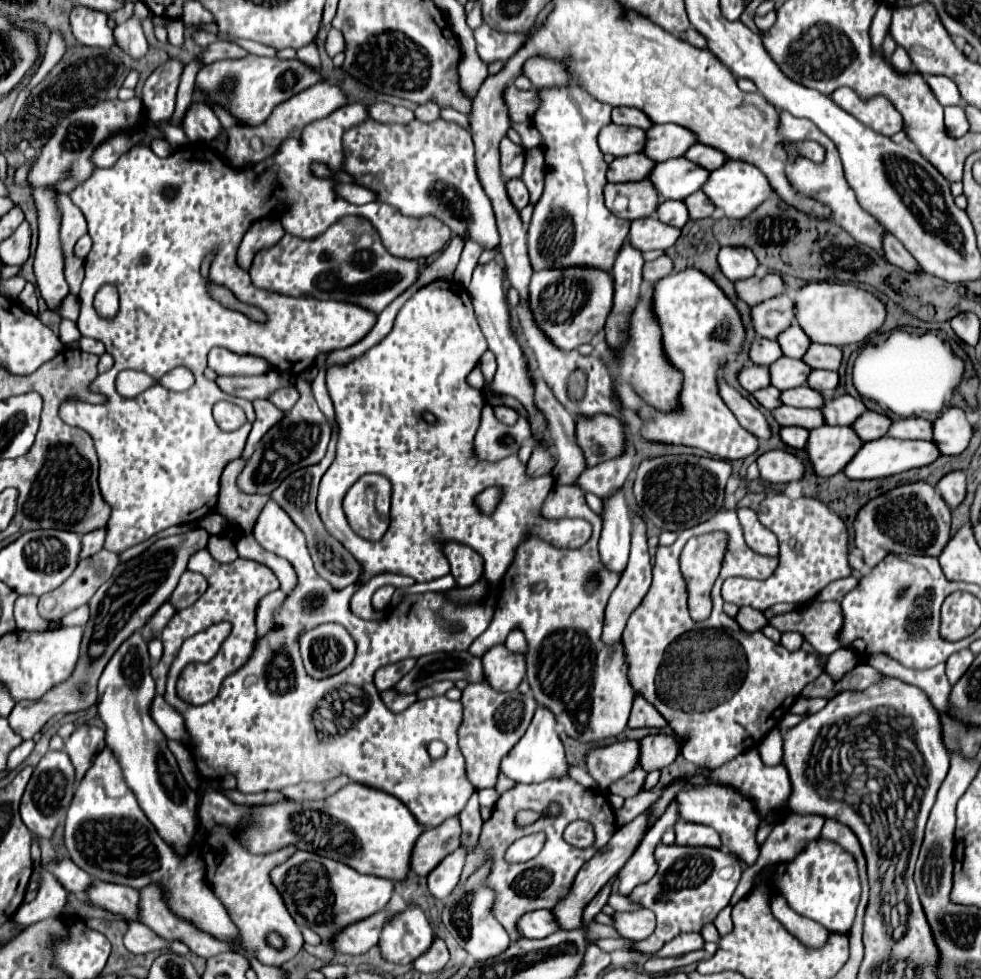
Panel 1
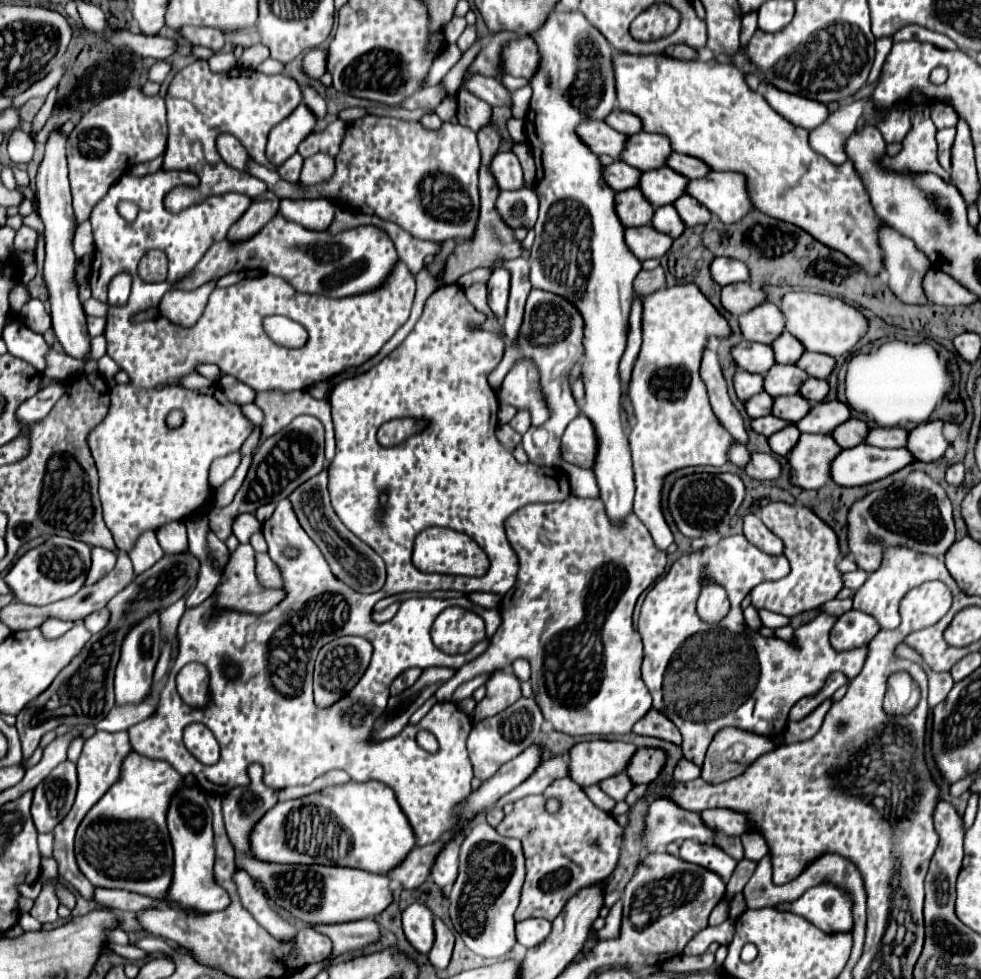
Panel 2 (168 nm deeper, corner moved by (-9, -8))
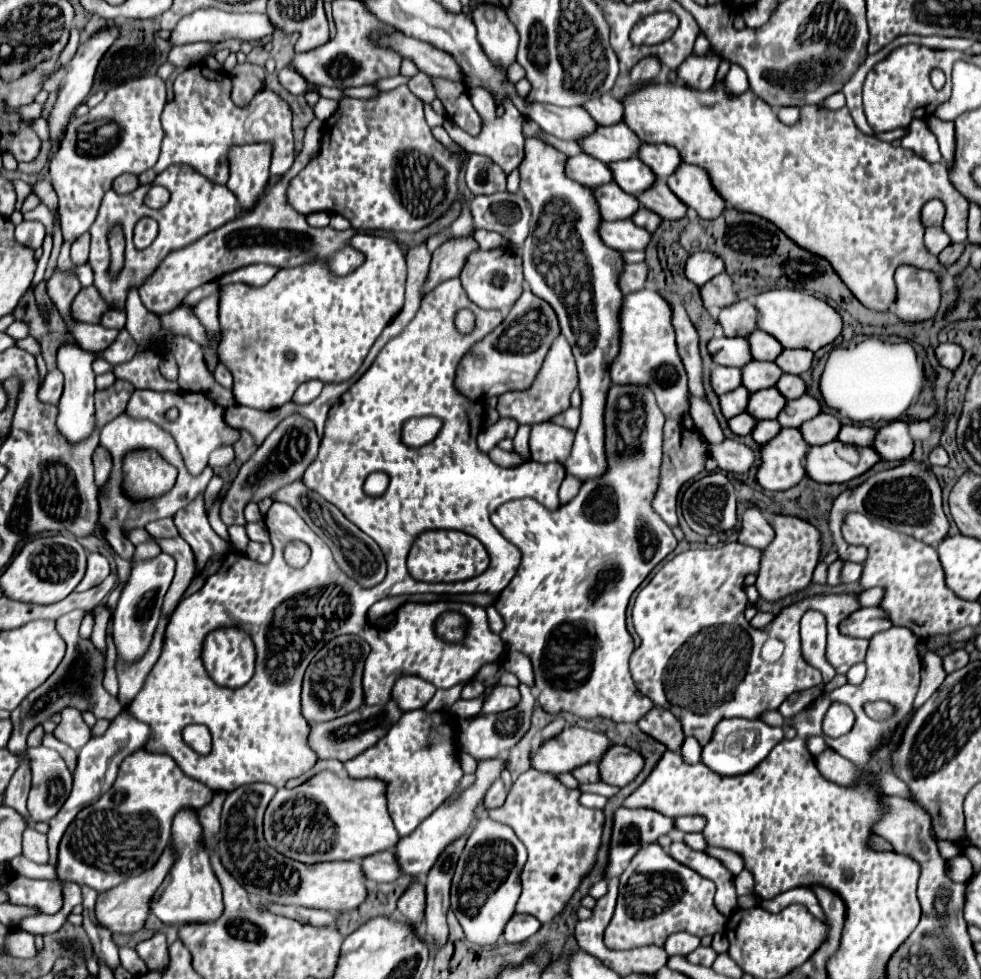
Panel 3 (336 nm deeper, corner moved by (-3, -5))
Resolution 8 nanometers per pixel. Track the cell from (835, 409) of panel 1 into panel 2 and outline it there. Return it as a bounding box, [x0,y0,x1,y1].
[796,401,850,435]

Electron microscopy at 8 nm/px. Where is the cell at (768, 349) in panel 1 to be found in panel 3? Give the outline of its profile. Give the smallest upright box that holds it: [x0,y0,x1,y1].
[708,338,752,368]

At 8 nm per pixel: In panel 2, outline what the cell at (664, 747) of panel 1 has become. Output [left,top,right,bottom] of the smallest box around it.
[626,747,662,785]

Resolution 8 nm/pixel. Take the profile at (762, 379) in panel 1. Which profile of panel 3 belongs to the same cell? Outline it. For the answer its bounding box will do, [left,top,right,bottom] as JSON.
[710,366,740,396]

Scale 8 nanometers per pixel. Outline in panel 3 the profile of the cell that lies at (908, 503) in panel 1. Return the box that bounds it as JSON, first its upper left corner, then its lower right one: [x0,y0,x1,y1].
[828,460,948,562]

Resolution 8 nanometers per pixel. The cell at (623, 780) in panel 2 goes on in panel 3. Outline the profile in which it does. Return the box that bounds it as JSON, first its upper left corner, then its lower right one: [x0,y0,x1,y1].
[572,764,600,782]

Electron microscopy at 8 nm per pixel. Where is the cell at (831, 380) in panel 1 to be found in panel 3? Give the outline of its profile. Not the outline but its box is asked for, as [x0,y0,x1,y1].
[774,374,806,400]

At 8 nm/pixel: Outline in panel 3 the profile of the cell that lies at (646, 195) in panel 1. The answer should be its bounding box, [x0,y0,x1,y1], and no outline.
[592,184,638,220]

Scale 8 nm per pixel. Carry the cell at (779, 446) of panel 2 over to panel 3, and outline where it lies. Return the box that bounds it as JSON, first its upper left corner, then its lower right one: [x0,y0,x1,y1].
[752,420,780,444]

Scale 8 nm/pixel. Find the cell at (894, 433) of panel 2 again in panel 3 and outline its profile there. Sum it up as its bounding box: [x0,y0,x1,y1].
[838,424,876,446]

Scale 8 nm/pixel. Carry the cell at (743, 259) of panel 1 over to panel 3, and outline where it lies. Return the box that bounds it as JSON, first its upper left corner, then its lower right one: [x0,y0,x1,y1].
[684,252,724,286]

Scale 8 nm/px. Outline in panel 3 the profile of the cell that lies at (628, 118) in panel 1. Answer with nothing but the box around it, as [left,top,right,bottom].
[584,94,624,126]

